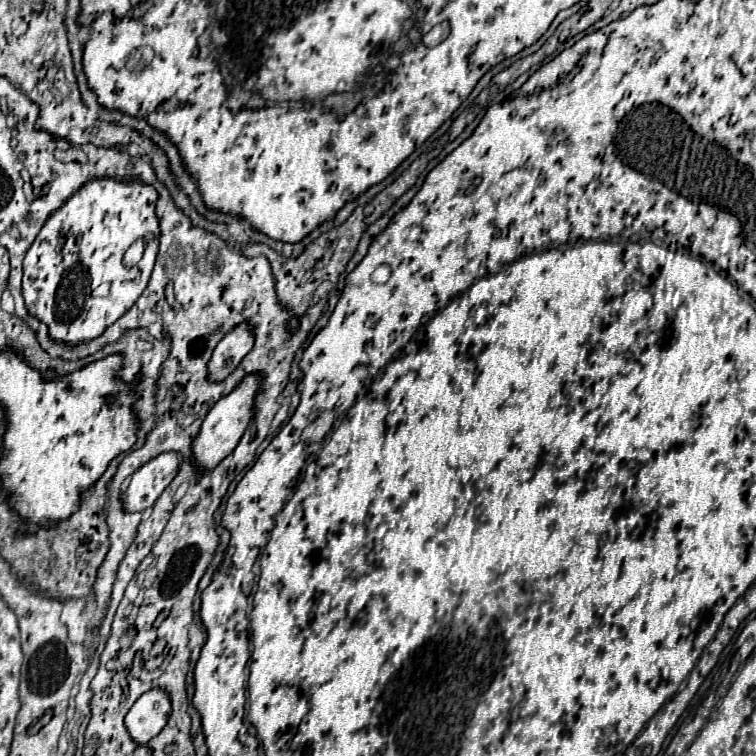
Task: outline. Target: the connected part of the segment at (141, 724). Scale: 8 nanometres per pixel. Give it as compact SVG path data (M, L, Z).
M164 690L142 694L126 714L126 730L136 744L146 744L166 726L170 716L170 698Z

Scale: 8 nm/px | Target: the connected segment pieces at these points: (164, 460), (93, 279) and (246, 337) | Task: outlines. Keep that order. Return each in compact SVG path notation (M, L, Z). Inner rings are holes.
M164 452L140 466L132 474L128 488L120 496L124 512L144 512L146 508L154 506L156 498L172 482L176 472L178 458L172 452Z
M102 178L88 182L80 194L74 194L40 230L36 242L30 246L24 258L24 278L22 278L22 296L30 316L38 318L48 326L48 336L56 342L78 346L90 342L104 334L120 316L124 316L132 304L144 292L158 252L160 226L156 222L156 190L152 186L140 186L140 182L118 182L112 178ZM144 238L146 250L142 260L134 268L122 266L122 256L128 246Z
M236 326L236 330L228 332L208 362L208 380L222 382L234 368L242 362L242 358L252 350L252 334L248 334L248 326Z

